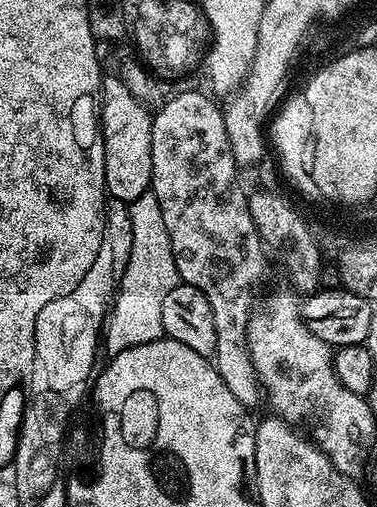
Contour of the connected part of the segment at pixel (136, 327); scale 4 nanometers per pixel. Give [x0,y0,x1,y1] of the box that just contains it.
[101,192,180,355]

